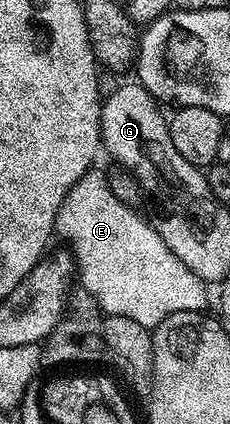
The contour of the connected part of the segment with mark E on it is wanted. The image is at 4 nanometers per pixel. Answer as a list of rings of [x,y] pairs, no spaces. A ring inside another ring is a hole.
[[[92,167],[77,179],[77,183],[73,183],[65,195],[57,211],[55,233],[58,240],[60,237],[68,245],[64,246],[69,250],[76,270],[95,281],[95,302],[104,314],[125,315],[125,319],[133,319],[133,323],[141,323],[145,328],[154,330],[156,325],[177,311],[200,312],[207,301],[208,286],[200,277],[193,275],[193,271],[189,271],[189,267],[185,267],[185,263],[181,263],[181,259],[169,251],[169,247],[165,247],[154,224],[139,215],[136,210],[117,200],[113,191],[109,191],[106,172],[102,168]]]

